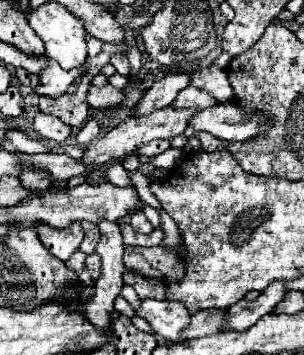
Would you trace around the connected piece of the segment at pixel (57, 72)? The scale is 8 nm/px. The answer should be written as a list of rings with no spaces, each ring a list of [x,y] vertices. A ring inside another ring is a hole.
[[[50,61],[48,69],[44,69],[38,77],[40,83],[34,89],[38,95],[46,95],[46,97],[62,97],[66,93],[66,89],[84,75],[84,65],[76,67],[76,69],[62,69],[60,65],[56,65],[56,61]]]

